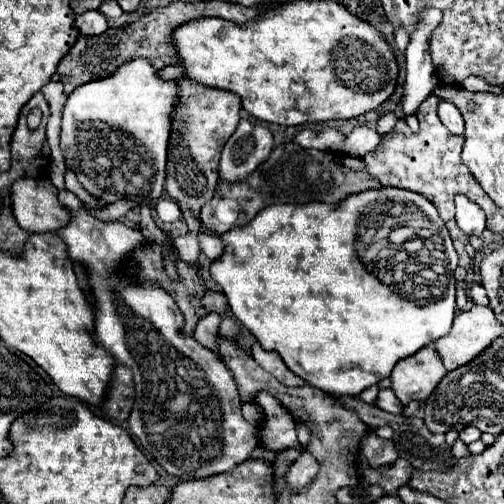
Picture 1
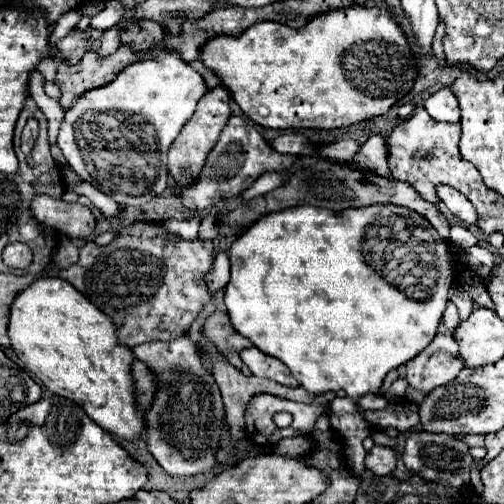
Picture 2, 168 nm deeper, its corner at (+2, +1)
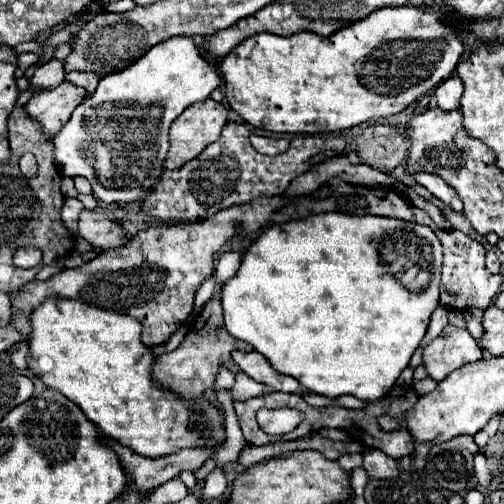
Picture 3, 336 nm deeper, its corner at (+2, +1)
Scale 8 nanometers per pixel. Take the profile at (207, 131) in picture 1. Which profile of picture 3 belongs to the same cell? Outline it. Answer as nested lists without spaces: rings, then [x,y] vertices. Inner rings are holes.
[[[205,99],[201,103],[195,103],[193,107],[187,107],[171,125],[169,153],[167,153],[167,159],[163,163],[165,169],[179,169],[183,163],[195,159],[197,153],[201,153],[207,145],[211,145],[213,141],[219,139],[225,123],[227,123],[227,109],[213,99]]]

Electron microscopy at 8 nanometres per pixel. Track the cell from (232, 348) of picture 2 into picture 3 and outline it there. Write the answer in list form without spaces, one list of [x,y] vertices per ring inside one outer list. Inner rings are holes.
[[[211,299],[203,307],[203,311],[195,319],[195,323],[191,325],[191,329],[189,329],[187,337],[183,339],[181,347],[177,347],[175,351],[165,353],[165,355],[155,359],[155,363],[153,363],[153,377],[155,377],[157,383],[161,383],[165,387],[171,387],[177,395],[201,397],[203,391],[215,383],[213,379],[217,377],[221,365],[231,369],[233,373],[239,373],[239,367],[231,359],[231,351],[233,349],[247,349],[249,351],[249,343],[239,341],[239,339],[235,339],[235,337],[231,337],[227,333],[225,323],[223,323],[221,301],[219,299]],[[199,375],[201,375],[201,379],[209,379],[209,381],[199,381]]]

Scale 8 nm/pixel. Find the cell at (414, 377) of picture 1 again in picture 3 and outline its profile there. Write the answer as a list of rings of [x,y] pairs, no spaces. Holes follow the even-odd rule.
[[[447,325],[443,333],[437,339],[433,339],[423,351],[427,375],[435,381],[443,381],[455,369],[467,363],[475,363],[481,357],[483,351],[479,343],[471,337],[471,333],[455,325]]]

